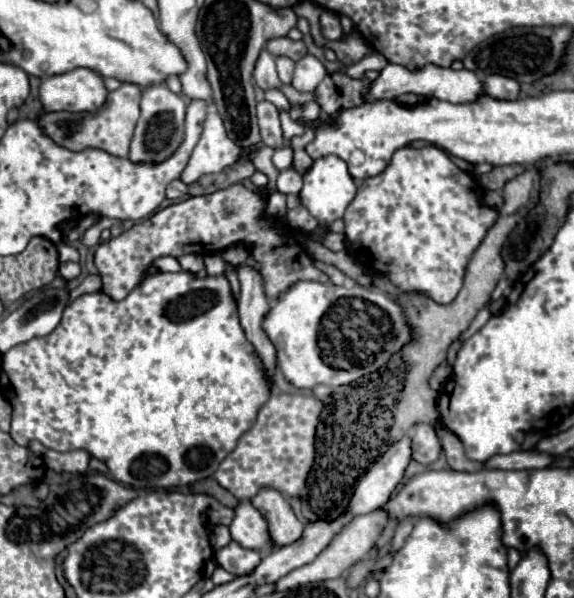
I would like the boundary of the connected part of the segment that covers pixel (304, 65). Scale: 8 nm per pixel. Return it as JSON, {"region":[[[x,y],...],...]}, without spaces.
{"region":[[[305,55],[295,65],[291,87],[295,87],[301,93],[313,93],[317,89],[317,85],[325,79],[325,75],[327,75],[327,71],[325,71],[323,63],[319,59],[315,59],[313,55]]]}

